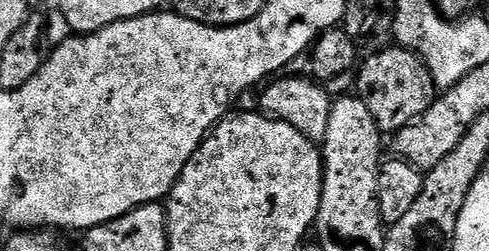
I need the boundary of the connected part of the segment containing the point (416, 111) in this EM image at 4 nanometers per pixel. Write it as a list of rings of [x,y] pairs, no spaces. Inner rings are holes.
[[[386,47],[370,52],[366,56],[369,58],[366,61],[364,58],[356,70],[356,96],[360,97],[363,103],[367,103],[367,111],[371,111],[378,129],[385,135],[395,135],[400,129],[422,117],[433,106],[439,93],[433,83],[431,71],[413,50],[404,47],[393,48]]]

